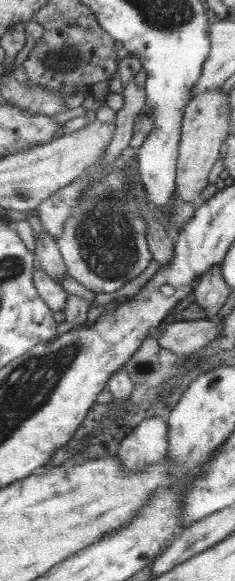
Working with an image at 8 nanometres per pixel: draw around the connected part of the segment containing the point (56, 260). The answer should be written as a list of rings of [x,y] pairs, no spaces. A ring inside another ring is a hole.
[[[44,230],[36,239],[35,246],[37,259],[40,260],[39,268],[50,275],[56,283],[61,282],[67,274],[67,266],[53,236]]]

